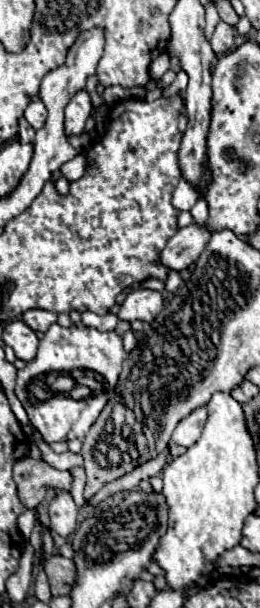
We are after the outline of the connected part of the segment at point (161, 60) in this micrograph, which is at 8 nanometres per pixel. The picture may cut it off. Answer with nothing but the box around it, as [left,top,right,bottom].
[150,53,170,79]

